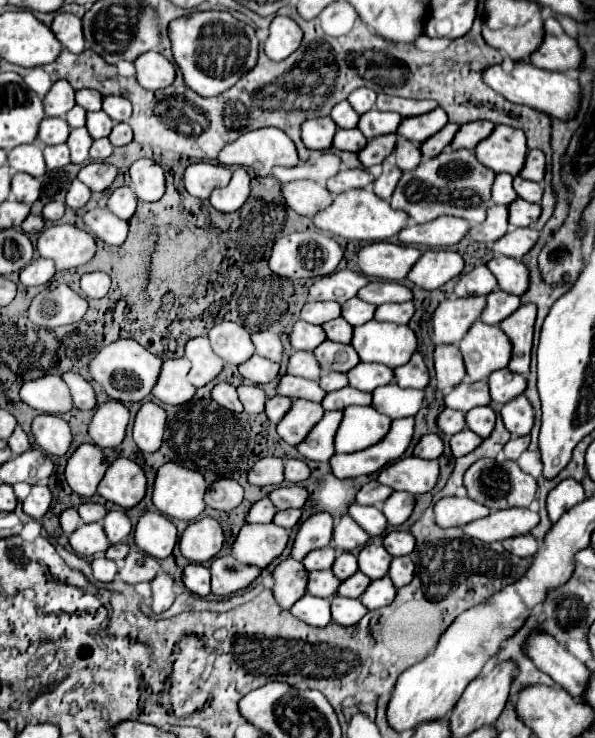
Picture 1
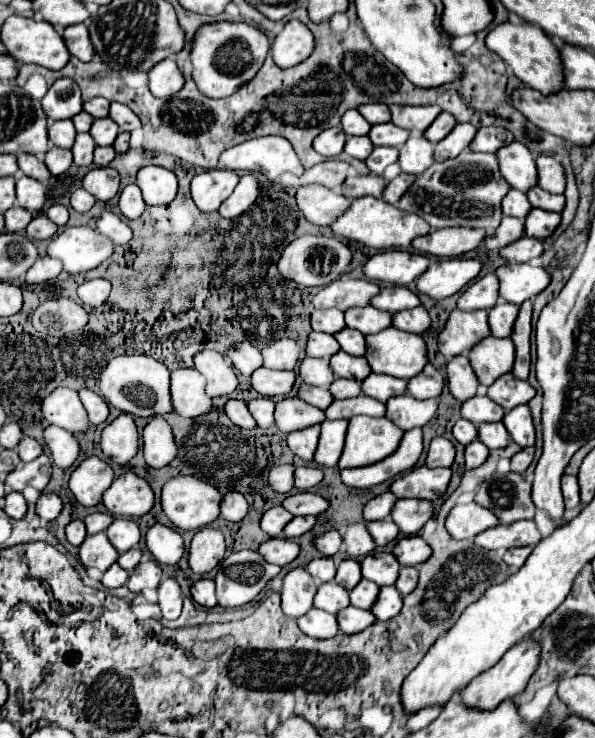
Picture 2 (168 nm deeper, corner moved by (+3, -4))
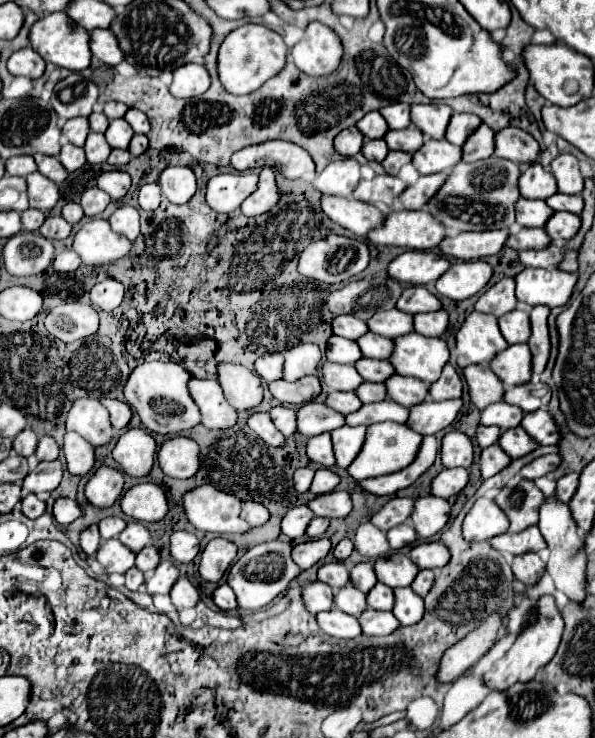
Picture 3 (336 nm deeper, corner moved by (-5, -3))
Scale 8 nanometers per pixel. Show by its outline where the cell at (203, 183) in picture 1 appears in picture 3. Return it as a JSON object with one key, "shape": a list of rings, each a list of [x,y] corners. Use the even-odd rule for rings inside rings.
{"shape":[[[217,174],[207,184],[207,204],[215,212],[233,212],[257,190],[259,174]]]}

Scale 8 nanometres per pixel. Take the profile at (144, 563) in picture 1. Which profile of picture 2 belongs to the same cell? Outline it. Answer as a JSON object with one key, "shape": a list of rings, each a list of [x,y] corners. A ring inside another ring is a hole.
{"shape":[[[141,561],[133,571],[129,571],[127,587],[133,593],[141,593],[145,587],[157,587],[161,581],[161,567],[155,561]]]}

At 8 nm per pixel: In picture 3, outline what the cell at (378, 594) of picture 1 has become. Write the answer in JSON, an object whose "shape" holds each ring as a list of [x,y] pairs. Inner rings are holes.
{"shape":[[[409,586],[407,588],[397,588],[395,590],[395,608],[393,614],[397,616],[397,620],[401,622],[401,626],[413,626],[417,624],[423,614],[423,598],[417,596]]]}

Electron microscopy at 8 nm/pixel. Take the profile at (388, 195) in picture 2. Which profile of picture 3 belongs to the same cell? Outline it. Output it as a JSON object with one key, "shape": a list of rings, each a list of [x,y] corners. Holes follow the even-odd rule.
{"shape":[[[449,172],[421,176],[415,184],[411,184],[401,194],[403,206],[407,210],[421,210],[425,206],[425,202],[429,202],[429,198],[433,198],[433,194],[437,194],[437,188],[441,188],[441,182],[445,182],[445,178],[449,178]]]}

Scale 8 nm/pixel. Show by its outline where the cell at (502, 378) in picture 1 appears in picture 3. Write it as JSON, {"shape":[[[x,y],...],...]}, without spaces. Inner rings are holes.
{"shape":[[[521,384],[515,388],[509,388],[505,392],[505,402],[519,406],[523,412],[535,412],[539,408],[545,408],[551,400],[549,386],[537,386],[537,384]]]}

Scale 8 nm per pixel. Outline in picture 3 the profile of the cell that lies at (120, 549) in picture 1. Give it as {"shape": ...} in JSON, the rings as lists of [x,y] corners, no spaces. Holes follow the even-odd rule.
{"shape":[[[145,546],[145,548],[137,554],[135,566],[137,566],[141,572],[149,574],[157,564],[159,564],[159,552],[157,552],[157,548],[153,548],[153,546]]]}

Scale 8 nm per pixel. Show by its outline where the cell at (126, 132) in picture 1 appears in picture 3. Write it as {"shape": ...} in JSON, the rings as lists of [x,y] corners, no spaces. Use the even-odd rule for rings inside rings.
{"shape":[[[135,134],[135,136],[133,136],[133,140],[131,140],[131,144],[129,144],[129,152],[131,152],[133,156],[141,156],[141,154],[147,150],[147,146],[149,146],[147,136]]]}

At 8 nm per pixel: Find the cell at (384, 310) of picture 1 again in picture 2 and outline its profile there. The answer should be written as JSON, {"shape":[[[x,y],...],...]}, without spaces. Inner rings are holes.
{"shape":[[[423,307],[407,309],[393,315],[393,327],[409,333],[423,333],[429,327],[429,315]]]}

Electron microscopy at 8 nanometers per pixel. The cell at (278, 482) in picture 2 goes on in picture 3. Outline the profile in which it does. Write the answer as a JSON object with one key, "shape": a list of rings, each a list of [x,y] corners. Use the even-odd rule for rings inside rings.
{"shape":[[[299,468],[295,474],[293,474],[293,482],[295,482],[295,490],[297,492],[307,492],[311,482],[313,482],[313,474],[315,470],[311,468]]]}

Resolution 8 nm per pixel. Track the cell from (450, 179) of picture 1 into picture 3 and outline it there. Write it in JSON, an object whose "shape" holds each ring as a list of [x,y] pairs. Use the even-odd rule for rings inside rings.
{"shape":[[[497,156],[479,162],[459,162],[443,188],[429,200],[427,210],[449,230],[495,230],[509,228],[515,222],[515,202],[521,198],[517,178],[521,166]]]}

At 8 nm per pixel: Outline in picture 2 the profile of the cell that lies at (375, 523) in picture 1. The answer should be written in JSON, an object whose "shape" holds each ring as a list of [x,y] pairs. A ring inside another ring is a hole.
{"shape":[[[381,519],[381,521],[373,521],[373,523],[365,523],[369,527],[369,533],[373,535],[373,541],[379,547],[389,545],[391,541],[395,541],[399,537],[399,527],[393,523],[393,519]]]}

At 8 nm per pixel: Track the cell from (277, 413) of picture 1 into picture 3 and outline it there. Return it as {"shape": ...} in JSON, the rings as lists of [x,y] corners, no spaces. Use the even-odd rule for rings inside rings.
{"shape":[[[307,402],[297,410],[297,426],[305,436],[333,432],[345,424],[345,416],[321,402]]]}

